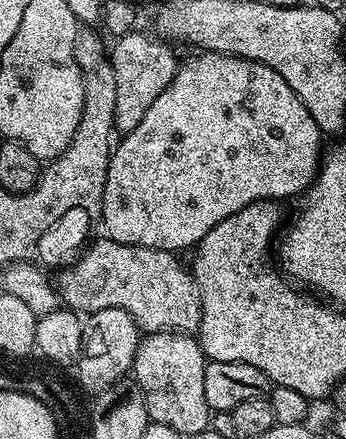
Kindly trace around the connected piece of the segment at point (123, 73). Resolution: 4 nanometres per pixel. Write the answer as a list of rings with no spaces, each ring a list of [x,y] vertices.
[[[133,30],[111,45],[110,55],[114,66],[114,83],[116,93],[118,93],[114,106],[117,133],[123,134],[134,130],[134,126],[138,126],[138,122],[142,122],[142,118],[146,115],[146,110],[150,110],[154,98],[158,98],[158,94],[162,94],[162,90],[166,90],[166,86],[170,86],[176,73],[178,59],[176,60],[175,54],[172,53],[173,45],[153,36],[147,36],[140,30]]]

